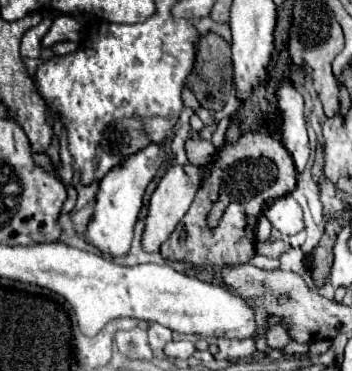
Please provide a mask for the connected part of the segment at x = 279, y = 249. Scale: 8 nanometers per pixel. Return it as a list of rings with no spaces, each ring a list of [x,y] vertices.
[[[263,241],[263,243],[257,243],[257,253],[259,255],[267,255],[267,257],[273,257],[273,259],[279,259],[285,251],[289,251],[289,245],[285,241]]]

